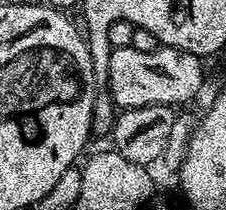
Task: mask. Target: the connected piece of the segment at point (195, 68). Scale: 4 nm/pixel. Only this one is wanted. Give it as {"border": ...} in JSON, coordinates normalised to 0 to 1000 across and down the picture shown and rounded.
{"border":[[[588,214],[496,238],[482,271],[482,405],[504,505],[522,524],[655,500],[819,500],[889,424],[907,386],[894,276],[805,233],[699,224],[686,243],[597,243]]]}

